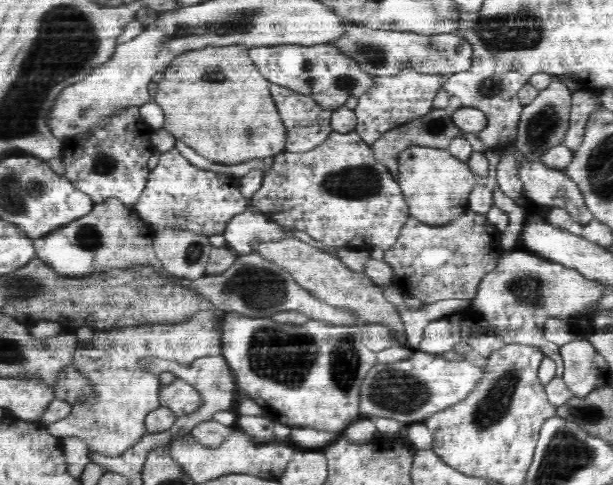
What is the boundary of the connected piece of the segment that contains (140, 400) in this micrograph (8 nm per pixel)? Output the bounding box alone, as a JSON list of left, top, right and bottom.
[44,312,221,456]

